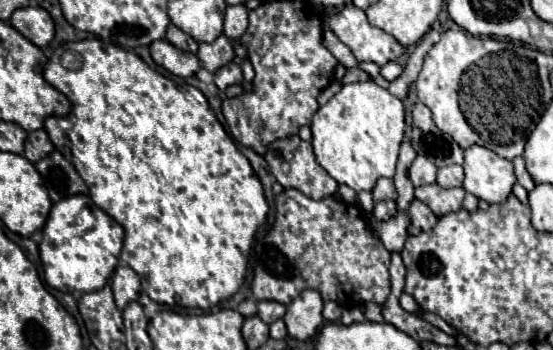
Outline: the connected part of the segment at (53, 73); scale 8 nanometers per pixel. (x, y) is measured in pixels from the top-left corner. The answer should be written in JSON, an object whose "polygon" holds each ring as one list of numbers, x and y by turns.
{"polygon":[[100,39,74,41,74,43,70,43,70,51,76,51,82,55,82,67,78,71,64,69,60,63,60,55,56,53,48,61,48,65,44,69,44,77,50,85,54,85,58,91,62,91,70,99,72,111,70,111,70,117,48,117,44,129,52,137,54,147,60,153,64,153,72,161,76,171,80,173,80,177,84,179,84,183,90,189,92,201,124,227,126,239,124,239,124,247,120,253,120,261,124,261,126,265,130,265,138,273,142,289,148,293,148,297,152,301,156,301,160,305,168,305,168,307,180,305,180,307,188,307,188,309,204,309,206,311,206,309,212,309,214,305,230,299,242,287,242,283,246,279,248,255,250,255,254,235,256,235,258,227,262,223,266,223,266,217,270,211,266,197,264,197,262,183,256,177,256,173,252,171,248,159,238,151,238,147,234,145,230,135,224,131,224,127,216,119,214,111,210,109,210,105,200,89,196,89,188,83,176,83,176,81,164,77,162,73,154,71,152,67,148,67,138,55,134,55,118,45,102,43]]}

